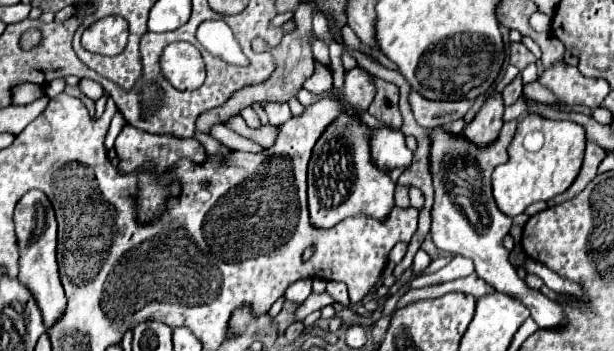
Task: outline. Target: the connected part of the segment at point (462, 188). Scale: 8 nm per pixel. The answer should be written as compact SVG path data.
M507 121L501 129L499 141L495 141L495 145L491 145L491 149L471 149L471 145L467 145L465 137L453 137L447 131L443 131L441 127L435 127L429 131L429 135L433 139L431 173L433 173L433 187L435 187L435 203L433 203L433 211L431 211L431 237L439 249L449 251L453 255L469 257L475 263L475 273L483 281L487 281L493 289L507 293L511 297L519 297L519 301L523 301L523 305L531 311L531 317L535 319L539 329L557 329L557 327L563 327L563 321L565 321L565 313L559 307L559 303L547 299L541 291L527 287L525 281L519 279L517 271L509 263L509 251L503 247L503 237L509 233L513 219L499 211L499 207L493 199L493 193L491 193L491 173L497 165L507 161L507 145L511 143L515 129L517 129L517 121Z

